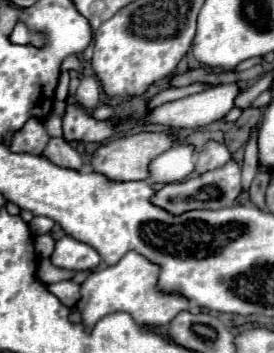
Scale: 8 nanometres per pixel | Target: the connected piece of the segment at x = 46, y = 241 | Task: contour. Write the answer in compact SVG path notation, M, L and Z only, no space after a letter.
M40 235L40 237L36 237L36 251L38 251L40 257L50 257L52 247L54 247L54 239L52 239L50 235Z

